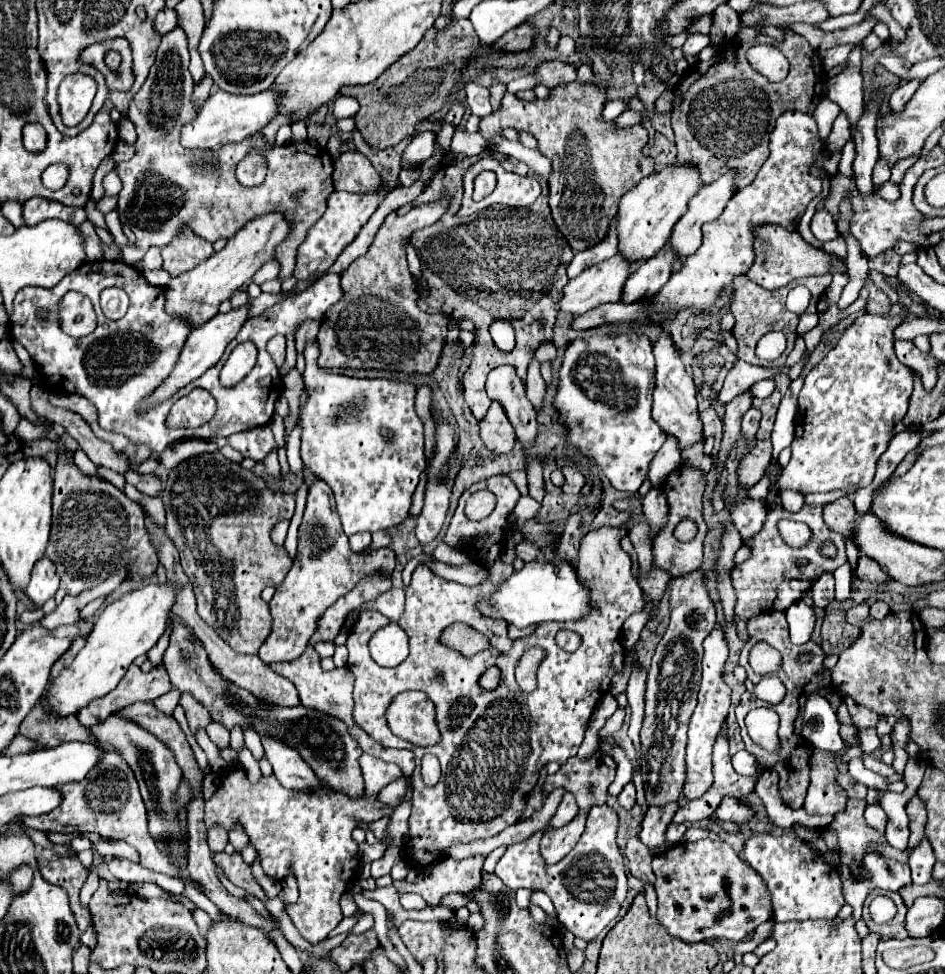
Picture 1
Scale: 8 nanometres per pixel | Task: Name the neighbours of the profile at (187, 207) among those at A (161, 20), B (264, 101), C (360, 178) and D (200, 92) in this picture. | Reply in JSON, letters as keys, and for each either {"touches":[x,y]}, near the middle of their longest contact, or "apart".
{"A":{"touches":[169,31]},"B":{"touches":[180,130]},"C":{"touches":[331,176]},"D":{"touches":[191,101]}}

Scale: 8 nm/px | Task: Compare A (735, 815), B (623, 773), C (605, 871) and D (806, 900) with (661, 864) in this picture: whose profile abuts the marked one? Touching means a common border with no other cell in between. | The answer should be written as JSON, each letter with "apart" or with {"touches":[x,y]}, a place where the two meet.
{"A":"apart","B":"apart","C":"apart","D":{"touches":[763,880]}}

